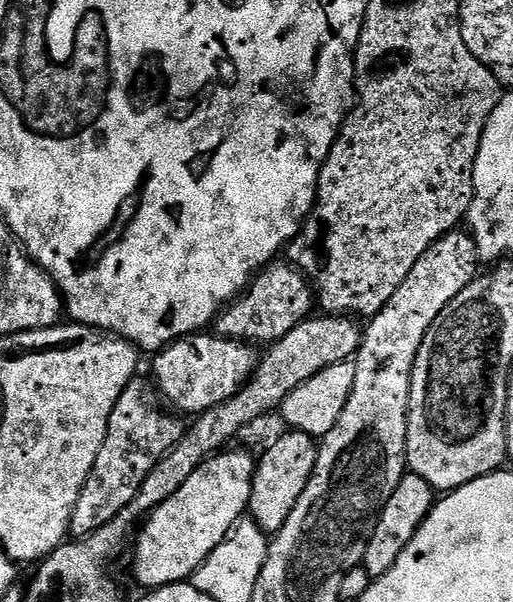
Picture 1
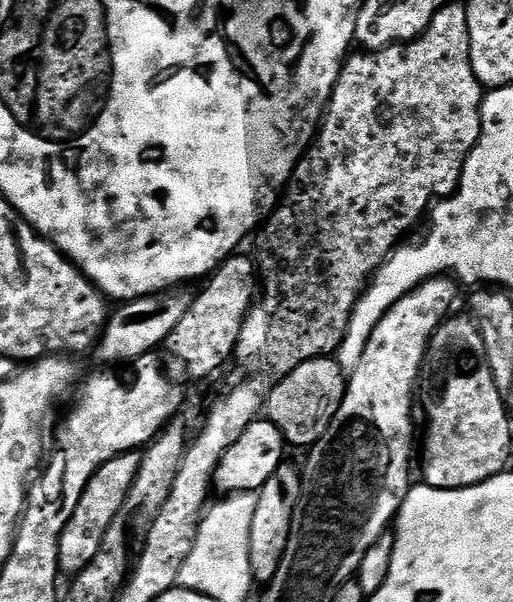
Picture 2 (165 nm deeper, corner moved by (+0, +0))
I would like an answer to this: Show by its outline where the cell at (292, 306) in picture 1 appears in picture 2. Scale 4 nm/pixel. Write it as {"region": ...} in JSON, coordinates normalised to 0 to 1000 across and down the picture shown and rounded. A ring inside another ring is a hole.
{"region":[[[454,422],[429,437],[404,460],[400,472],[405,473],[376,490],[370,515],[363,515],[347,542],[331,548],[324,580],[335,593],[324,598],[324,616],[345,633],[359,635],[365,625],[374,631],[398,631],[454,596],[472,535],[503,492],[503,453],[493,427],[468,424]]]}

